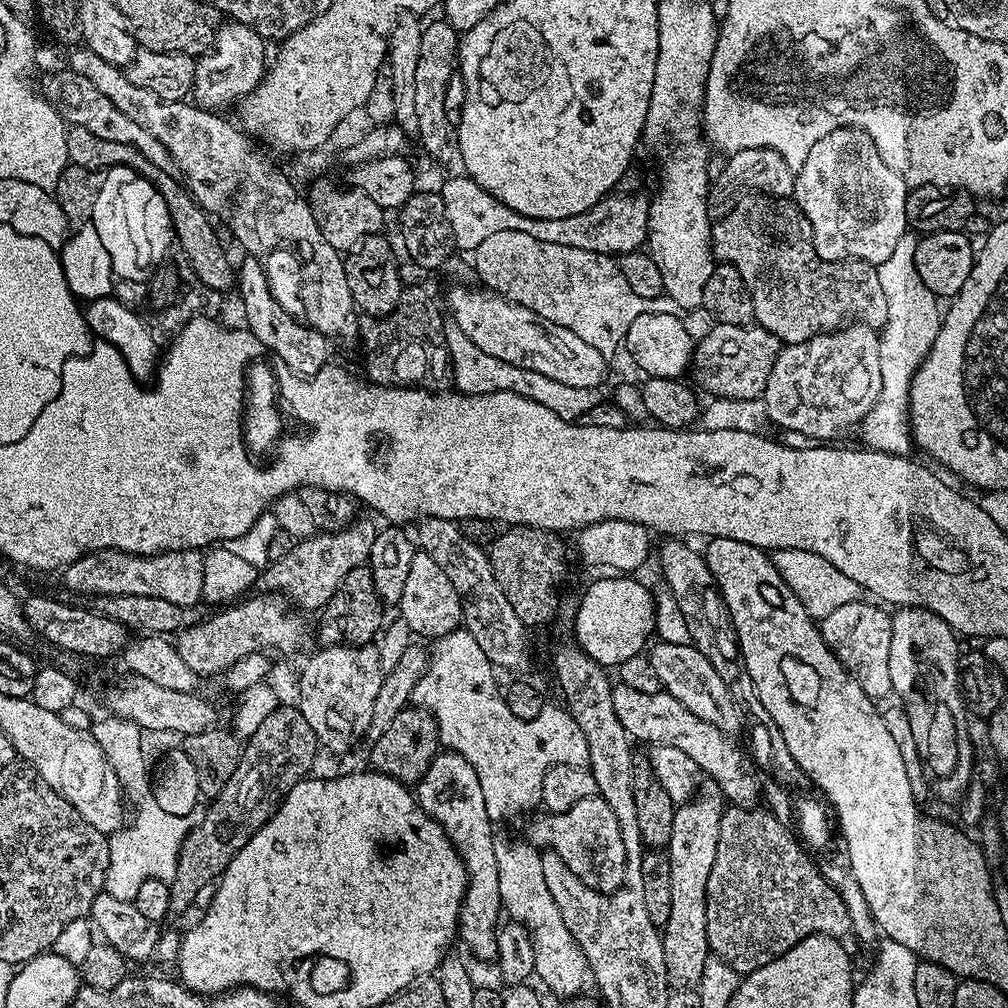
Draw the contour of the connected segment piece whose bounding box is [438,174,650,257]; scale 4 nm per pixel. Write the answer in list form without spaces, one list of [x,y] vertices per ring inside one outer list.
[[[459,175],[450,177],[441,188],[438,188],[438,194],[442,198],[442,206],[446,206],[446,218],[450,222],[452,237],[459,251],[471,253],[479,244],[486,242],[486,238],[490,238],[490,234],[498,234],[498,230],[522,230],[524,234],[530,234],[532,237],[538,238],[539,241],[555,242],[560,246],[580,247],[582,250],[590,250],[611,257],[626,252],[635,252],[647,241],[648,206],[650,203],[647,195],[644,197],[612,194],[596,203],[590,211],[582,214],[570,214],[570,218],[534,218],[532,220],[529,216],[518,214],[498,198],[494,198],[485,188],[478,186],[478,182],[474,182],[471,176]]]

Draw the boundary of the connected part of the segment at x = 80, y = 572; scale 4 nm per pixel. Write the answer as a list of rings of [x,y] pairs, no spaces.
[[[104,548],[78,558],[62,569],[64,584],[80,596],[122,596],[139,594],[142,598],[162,598],[174,602],[174,606],[190,608],[201,603],[202,566],[204,552],[184,550],[182,552],[159,552],[157,556],[135,556],[129,552],[116,552]]]

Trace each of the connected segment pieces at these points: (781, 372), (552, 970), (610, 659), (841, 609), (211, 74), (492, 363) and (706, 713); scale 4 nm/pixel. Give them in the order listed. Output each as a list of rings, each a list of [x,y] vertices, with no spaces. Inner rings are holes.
[[[848,322],[843,326],[830,331],[822,332],[818,336],[811,336],[809,340],[790,344],[781,347],[778,358],[774,362],[774,370],[770,370],[770,378],[766,382],[766,390],[763,399],[766,402],[766,410],[768,411],[768,419],[773,425],[781,424],[788,432],[801,432],[804,436],[809,436],[812,442],[832,442],[839,432],[844,432],[848,427],[859,425],[866,413],[874,407],[878,402],[878,394],[882,390],[882,375],[879,370],[879,342],[880,338],[877,329],[872,328],[869,324],[863,322]]]
[[[497,839],[494,846],[494,858],[498,858],[498,890],[501,891],[501,905],[513,921],[523,924],[532,939],[535,975],[552,992],[567,998],[579,997],[584,987],[593,983],[592,971],[588,969],[586,958],[574,942],[570,930],[566,930],[566,922],[562,922],[562,914],[558,914],[558,906],[554,906],[554,898],[550,898],[550,890],[546,890],[546,878],[542,878],[542,862],[540,852],[535,845],[521,840]]]
[[[604,575],[608,576],[594,581],[585,590],[576,608],[574,640],[594,662],[612,670],[626,662],[626,658],[634,658],[645,651],[648,635],[651,637],[656,627],[656,602],[653,589],[648,589],[640,580],[632,580],[636,578],[631,575]]]
[[[863,599],[846,602],[846,606],[838,606],[826,618],[819,621],[820,633],[830,646],[832,653],[840,659],[842,666],[866,690],[873,700],[883,701],[883,696],[893,695],[890,682],[890,634],[892,633],[892,616],[884,613],[883,607],[875,603],[864,604]],[[880,607],[880,608],[875,608]]]
[[[221,23],[212,47],[196,60],[196,73],[191,91],[195,103],[209,110],[224,110],[220,108],[228,108],[232,103],[233,107],[250,95],[260,84],[260,79],[266,71],[264,47],[266,47],[264,37],[258,35],[250,25]]]
[[[449,323],[444,329],[448,343],[448,359],[450,361],[450,380],[461,393],[467,396],[481,396],[487,392],[513,392],[522,394],[542,406],[546,410],[554,410],[558,418],[573,422],[583,421],[584,415],[594,406],[602,403],[600,388],[583,388],[582,386],[566,386],[562,382],[554,382],[554,378],[546,378],[546,374],[538,374],[534,370],[516,368],[511,364],[503,364],[501,360],[487,356],[466,336],[457,324]]]
[[[656,642],[647,653],[654,674],[658,674],[661,689],[669,692],[690,714],[698,714],[702,722],[710,722],[710,726],[718,726],[718,730],[736,734],[742,721],[740,708],[734,702],[730,690],[726,690],[726,682],[718,678],[718,670],[710,666],[710,658],[702,654],[692,644],[675,644],[674,642]]]

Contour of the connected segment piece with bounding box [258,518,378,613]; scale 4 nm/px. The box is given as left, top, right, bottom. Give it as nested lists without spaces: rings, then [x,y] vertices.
[[[360,518],[338,532],[321,531],[317,535],[309,536],[307,540],[297,540],[290,554],[286,554],[286,558],[271,561],[259,573],[259,591],[282,596],[289,605],[305,613],[312,611],[315,613],[323,609],[324,603],[336,593],[338,586],[342,586],[346,574],[350,574],[350,570],[358,570],[367,565],[370,546],[374,546],[377,531],[378,524]]]

